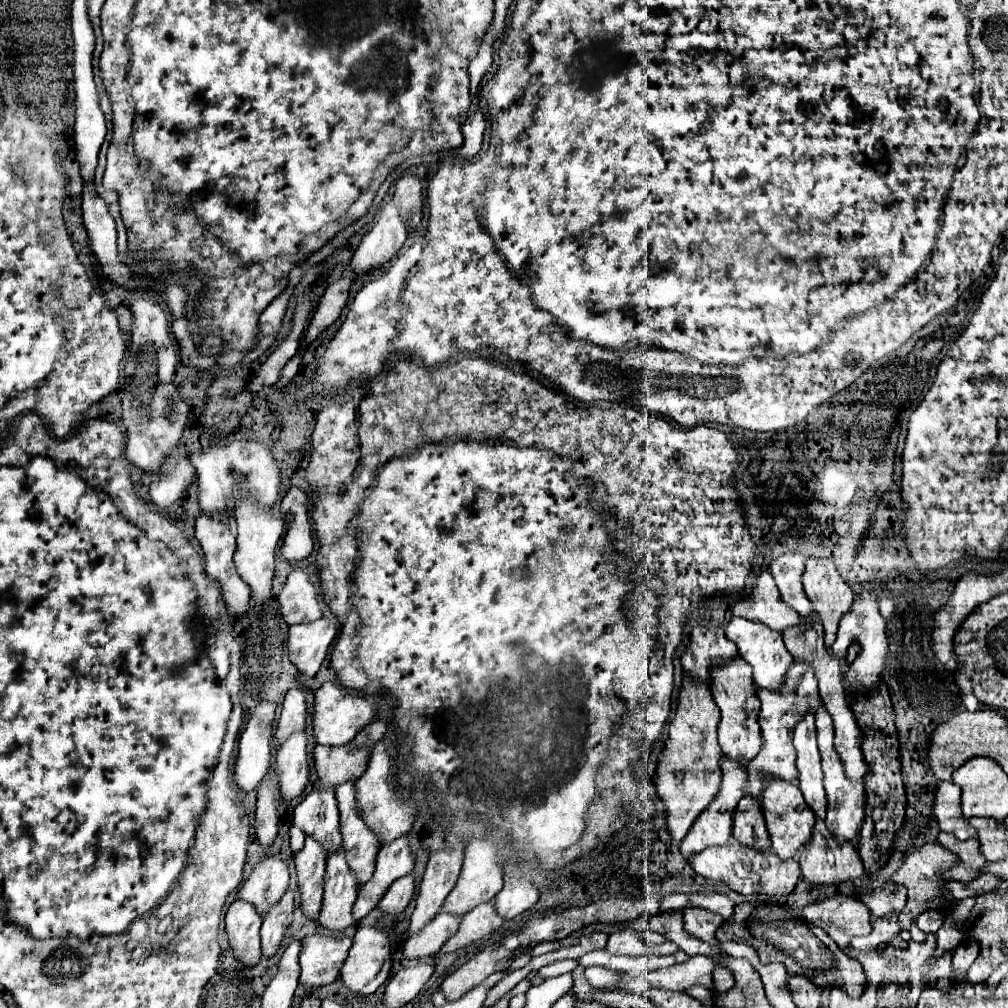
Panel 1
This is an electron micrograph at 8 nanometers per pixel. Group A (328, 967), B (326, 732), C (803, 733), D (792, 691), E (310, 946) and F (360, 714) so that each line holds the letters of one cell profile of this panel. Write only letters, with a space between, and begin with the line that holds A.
A E
B F
C
D

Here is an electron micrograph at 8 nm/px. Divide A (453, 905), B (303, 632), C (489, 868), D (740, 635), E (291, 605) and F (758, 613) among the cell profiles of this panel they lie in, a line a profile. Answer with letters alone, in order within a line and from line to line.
A C
B
D
E
F

